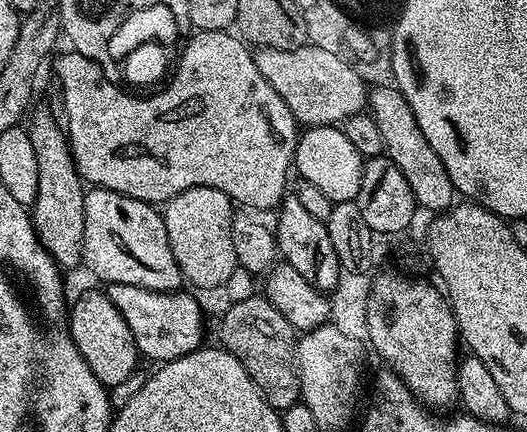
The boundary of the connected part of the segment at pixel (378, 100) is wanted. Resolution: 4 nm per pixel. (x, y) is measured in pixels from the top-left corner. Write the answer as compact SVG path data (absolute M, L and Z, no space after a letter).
M387 83L383 89L371 88L368 93L368 113L374 118L376 127L380 127L380 139L384 139L384 153L400 167L404 179L408 179L408 187L412 187L415 206L431 209L437 215L450 208L456 201L456 190L444 163L440 163L440 155L432 151L428 139L424 139L424 131L420 131L420 123L416 123L416 115L412 115L412 107L408 107L408 99L393 84Z

